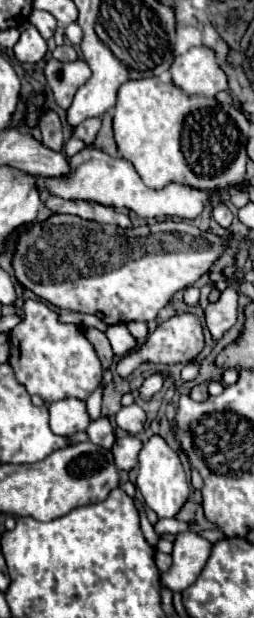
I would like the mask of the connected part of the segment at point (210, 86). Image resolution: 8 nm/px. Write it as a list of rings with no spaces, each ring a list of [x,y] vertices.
[[[206,45],[192,47],[184,55],[178,55],[170,73],[172,81],[188,95],[214,97],[216,93],[228,89],[228,77],[220,69],[216,53]]]

